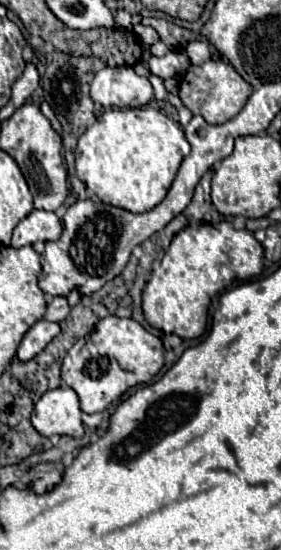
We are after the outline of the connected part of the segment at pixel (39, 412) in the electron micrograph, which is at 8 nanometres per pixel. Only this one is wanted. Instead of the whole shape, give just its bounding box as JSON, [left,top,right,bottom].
[32,388,84,438]

